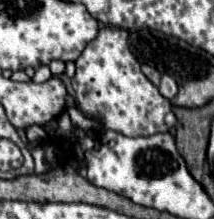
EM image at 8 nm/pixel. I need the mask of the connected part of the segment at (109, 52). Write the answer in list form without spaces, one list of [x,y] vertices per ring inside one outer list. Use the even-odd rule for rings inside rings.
[[[99,28],[97,38],[91,40],[83,54],[75,60],[75,76],[71,78],[71,86],[83,116],[125,136],[151,136],[157,132],[169,132],[177,122],[171,102],[163,98],[157,86],[153,86],[141,72],[139,60],[129,50],[129,34],[123,28]]]

